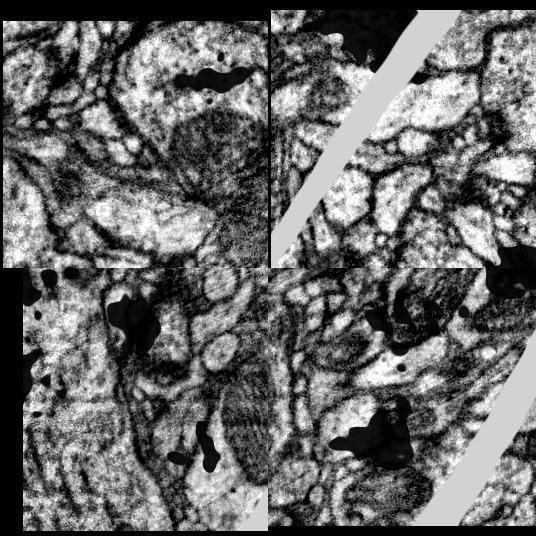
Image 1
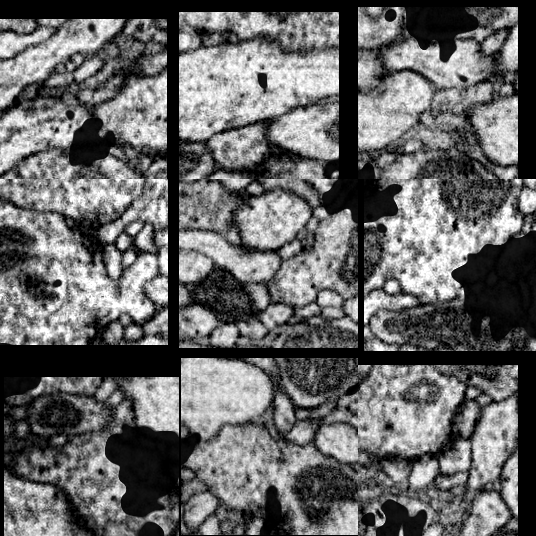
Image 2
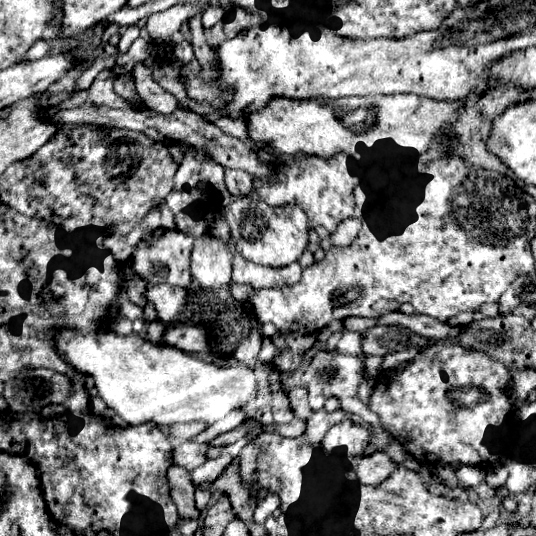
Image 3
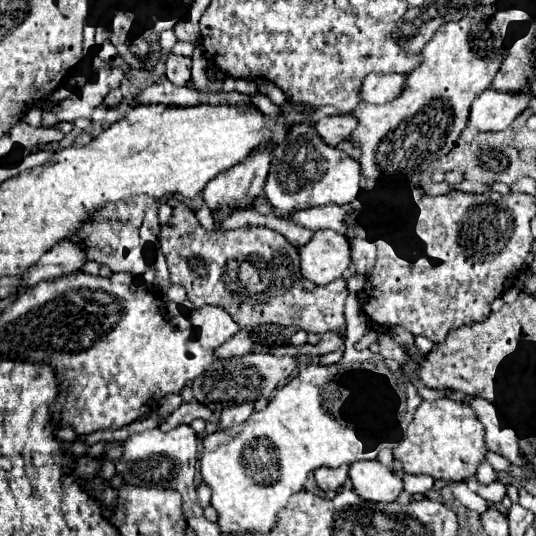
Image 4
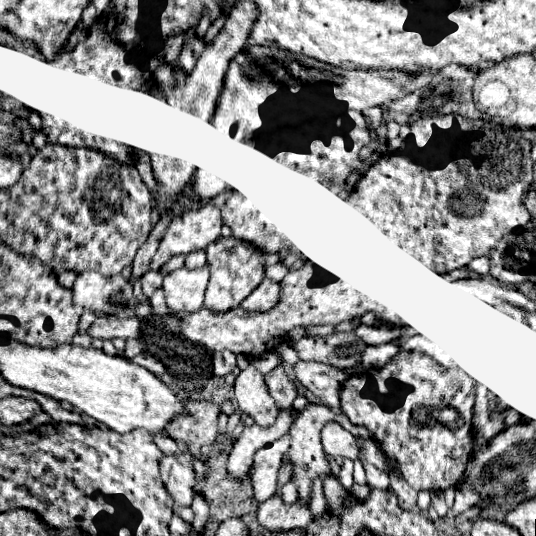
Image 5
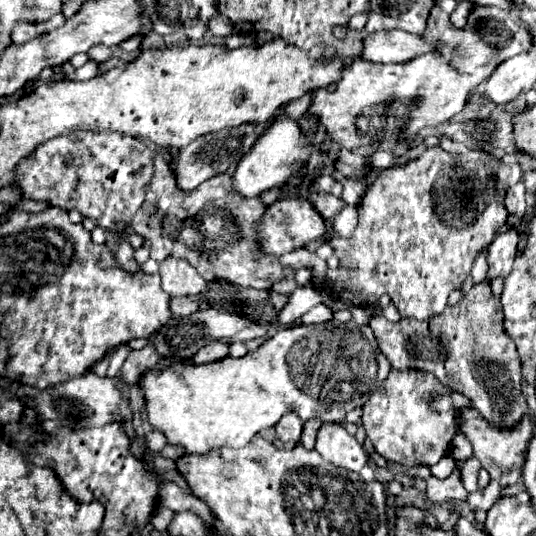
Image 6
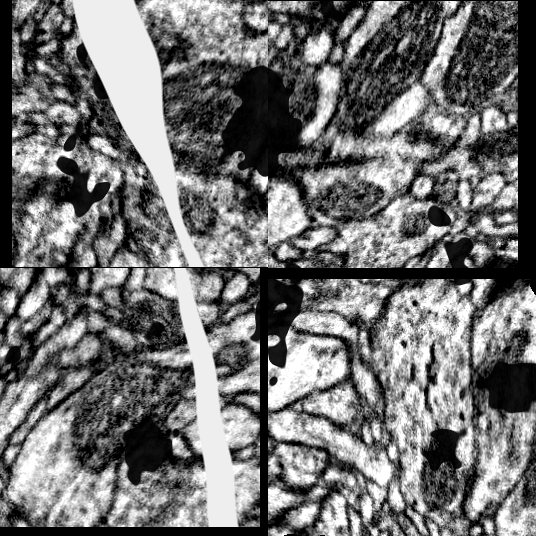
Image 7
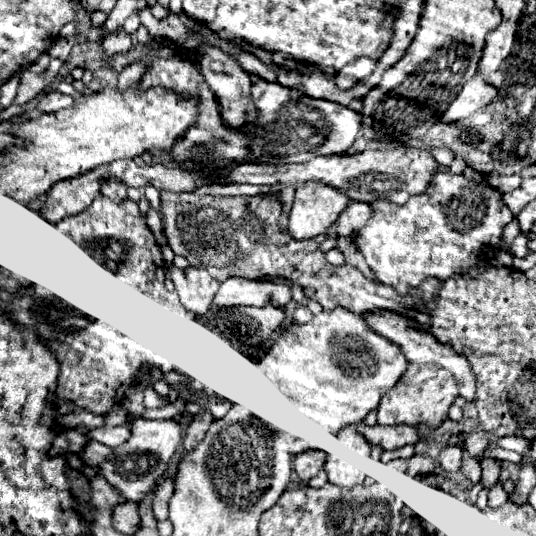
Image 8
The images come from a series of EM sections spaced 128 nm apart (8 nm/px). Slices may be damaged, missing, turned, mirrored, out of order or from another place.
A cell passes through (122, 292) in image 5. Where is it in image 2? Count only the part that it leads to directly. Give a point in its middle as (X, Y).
(246, 267)

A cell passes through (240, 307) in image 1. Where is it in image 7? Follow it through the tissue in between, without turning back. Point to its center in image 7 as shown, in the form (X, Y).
(7, 416)

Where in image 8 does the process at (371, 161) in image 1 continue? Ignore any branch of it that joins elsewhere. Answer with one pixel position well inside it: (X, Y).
(396, 437)

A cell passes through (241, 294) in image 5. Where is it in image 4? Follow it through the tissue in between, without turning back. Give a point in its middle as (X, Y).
(323, 260)

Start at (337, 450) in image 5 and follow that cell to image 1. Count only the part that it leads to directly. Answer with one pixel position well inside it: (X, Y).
(349, 196)

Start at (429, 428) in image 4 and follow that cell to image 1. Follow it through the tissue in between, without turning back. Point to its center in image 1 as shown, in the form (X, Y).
(412, 144)

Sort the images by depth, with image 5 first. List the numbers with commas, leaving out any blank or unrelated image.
5, 3, 2, 6, 4, 8, 7, 1

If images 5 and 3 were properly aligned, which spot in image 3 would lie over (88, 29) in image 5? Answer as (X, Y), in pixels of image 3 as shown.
(102, 59)

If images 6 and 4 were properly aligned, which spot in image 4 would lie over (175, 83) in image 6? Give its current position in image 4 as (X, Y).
(168, 129)

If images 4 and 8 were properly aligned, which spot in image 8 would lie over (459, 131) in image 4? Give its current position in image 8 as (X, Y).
(455, 103)

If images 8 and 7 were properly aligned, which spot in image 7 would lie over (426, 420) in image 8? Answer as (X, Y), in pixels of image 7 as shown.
(347, 437)

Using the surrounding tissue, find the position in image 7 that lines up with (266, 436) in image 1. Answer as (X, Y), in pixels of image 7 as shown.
(111, 445)

